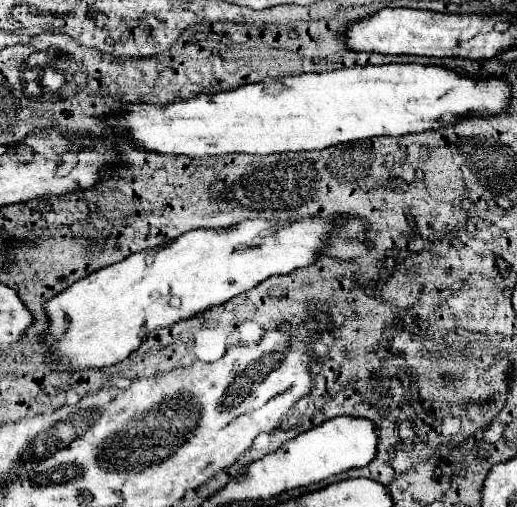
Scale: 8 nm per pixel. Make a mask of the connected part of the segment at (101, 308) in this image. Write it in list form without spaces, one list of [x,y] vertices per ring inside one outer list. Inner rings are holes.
[[[310,216],[300,220],[242,220],[228,228],[200,228],[186,232],[174,238],[168,244],[146,248],[128,256],[126,260],[92,272],[80,282],[68,286],[46,306],[50,316],[50,328],[46,342],[50,342],[60,356],[60,362],[66,370],[86,370],[86,368],[104,368],[126,360],[142,342],[160,328],[170,328],[180,320],[188,320],[200,312],[206,312],[212,306],[222,306],[230,298],[256,288],[262,280],[276,274],[290,274],[298,268],[316,264],[322,258],[322,252],[328,248],[330,238],[334,238],[348,222],[348,216],[324,218]]]

